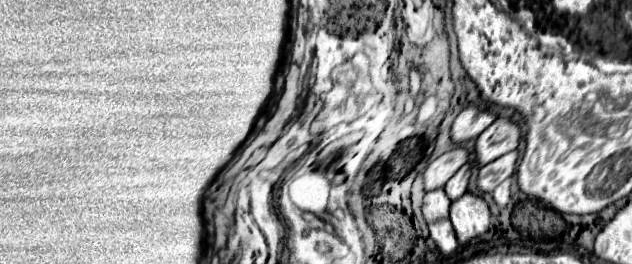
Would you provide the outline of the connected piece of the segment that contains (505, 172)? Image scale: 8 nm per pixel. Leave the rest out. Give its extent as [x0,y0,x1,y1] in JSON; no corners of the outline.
[478,151,518,193]

